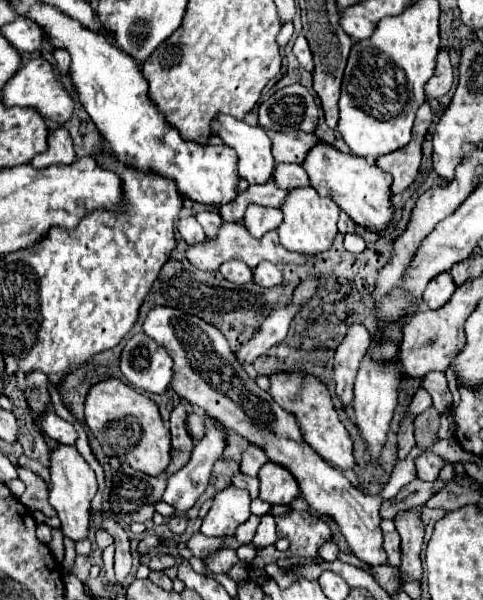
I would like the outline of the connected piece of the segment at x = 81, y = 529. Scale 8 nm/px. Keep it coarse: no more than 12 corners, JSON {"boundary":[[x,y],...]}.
{"boundary":[[70,445],[50,459],[48,501],[74,543],[88,537],[96,475]]}

